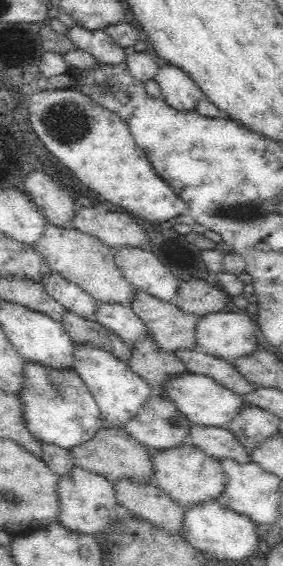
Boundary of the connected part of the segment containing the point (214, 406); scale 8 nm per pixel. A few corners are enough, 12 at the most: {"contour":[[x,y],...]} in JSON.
{"contour":[[187,370],[164,382],[192,425],[227,426],[243,402]]}

